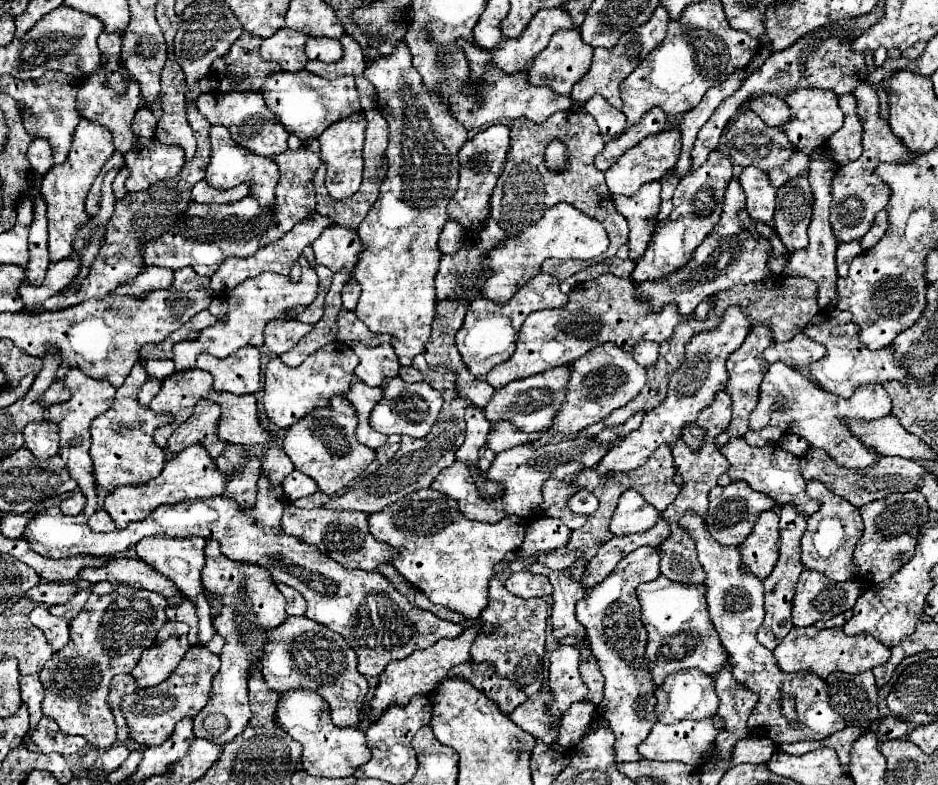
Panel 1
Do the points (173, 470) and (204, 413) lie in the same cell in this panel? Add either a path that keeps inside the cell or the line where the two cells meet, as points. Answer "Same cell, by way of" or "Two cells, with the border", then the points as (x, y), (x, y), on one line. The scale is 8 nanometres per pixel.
Two cells, with the border (175, 454), (180, 453), (186, 447), (199, 444), (207, 450), (207, 454), (210, 454), (211, 458), (216, 458)

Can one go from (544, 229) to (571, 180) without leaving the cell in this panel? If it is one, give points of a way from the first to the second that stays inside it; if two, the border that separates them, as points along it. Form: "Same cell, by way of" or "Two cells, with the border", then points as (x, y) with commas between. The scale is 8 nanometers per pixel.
Two cells, with the border (508, 235), (523, 233), (531, 224), (537, 223), (542, 219), (550, 207), (561, 202), (569, 203), (582, 211), (583, 214), (595, 219)

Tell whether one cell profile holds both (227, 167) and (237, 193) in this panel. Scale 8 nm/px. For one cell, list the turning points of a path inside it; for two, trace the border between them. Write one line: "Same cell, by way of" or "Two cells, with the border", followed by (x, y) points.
Two cells, with the border (205, 180), (208, 185), (215, 187), (215, 190), (230, 190), (232, 187), (239, 186), (240, 183), (248, 182), (251, 185), (251, 194)

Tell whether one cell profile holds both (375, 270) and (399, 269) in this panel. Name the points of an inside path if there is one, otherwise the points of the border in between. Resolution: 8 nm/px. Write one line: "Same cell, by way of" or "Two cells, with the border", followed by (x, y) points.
Same cell, by way of (388, 259)

